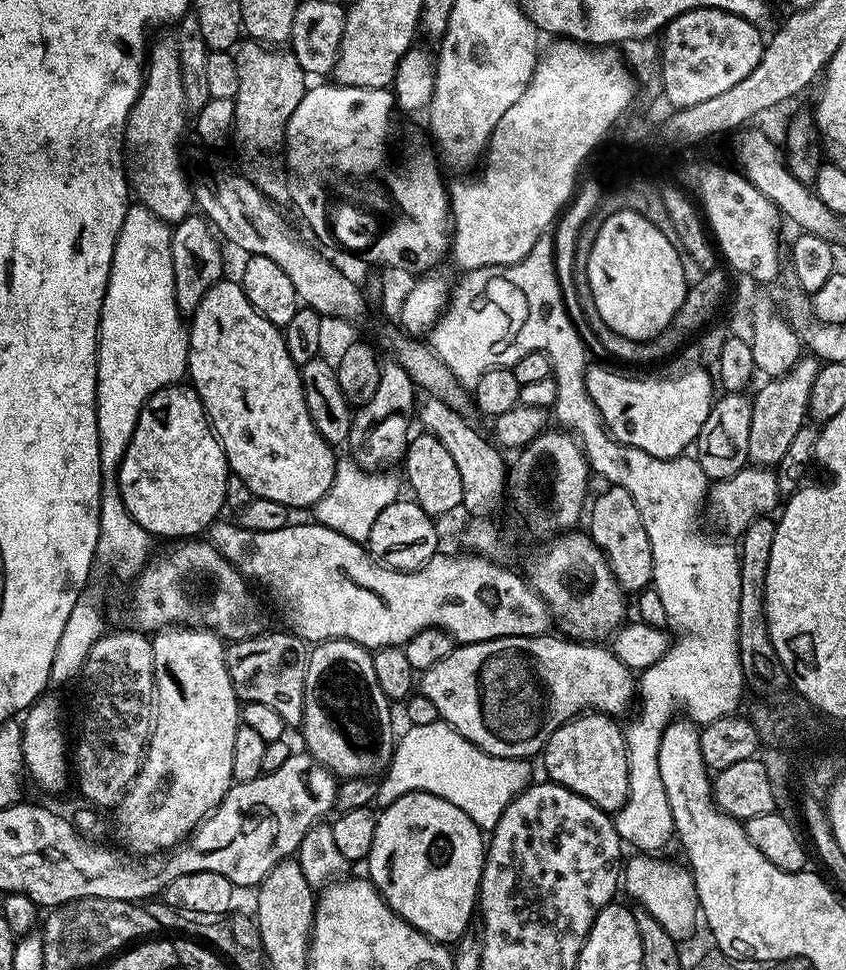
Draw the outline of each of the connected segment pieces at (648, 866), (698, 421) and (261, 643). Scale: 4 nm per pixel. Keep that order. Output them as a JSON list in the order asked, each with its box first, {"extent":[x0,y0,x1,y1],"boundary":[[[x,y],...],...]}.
[{"extent":[622,854,701,942],"boundary":[[[636,854],[636,857],[633,858],[632,861],[625,863],[622,868],[622,888],[629,892],[630,895],[636,899],[635,903],[639,905],[639,907],[645,908],[647,912],[650,914],[654,914],[654,918],[658,918],[658,922],[662,925],[662,930],[666,930],[666,934],[670,934],[677,942],[684,942],[684,939],[687,938],[688,935],[691,934],[692,931],[696,928],[696,920],[698,924],[698,917],[701,915],[700,911],[700,899],[696,896],[696,883],[694,882],[694,878],[692,877],[691,871],[683,863],[675,864],[672,860],[659,860],[661,857],[656,854]]]},{"extent":[586,364,714,460],"boundary":[[[592,364],[587,370],[586,388],[600,411],[605,428],[615,440],[654,458],[669,460],[685,455],[695,445],[714,401],[714,376],[709,369],[689,368],[679,375],[677,380],[659,380],[656,376],[635,380],[632,376]]]},{"extent":[224,630,309,725],"boundary":[[[265,630],[259,636],[238,640],[227,645],[224,664],[230,674],[230,682],[241,702],[262,702],[262,706],[274,706],[286,722],[303,725],[306,702],[306,670],[309,645],[291,631]]]}]

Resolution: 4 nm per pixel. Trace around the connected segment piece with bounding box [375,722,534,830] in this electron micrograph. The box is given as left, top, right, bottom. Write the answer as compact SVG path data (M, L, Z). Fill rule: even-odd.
M437 722L405 729L404 737L395 741L388 769L379 777L375 798L377 805L393 804L402 794L429 792L446 798L446 802L454 802L458 810L470 814L481 830L491 830L498 826L498 818L502 818L514 797L533 783L532 768L528 765L531 763L527 759L486 754L448 724Z

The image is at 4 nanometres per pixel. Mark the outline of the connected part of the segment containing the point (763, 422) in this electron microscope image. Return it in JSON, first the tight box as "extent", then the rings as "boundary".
{"extent":[748,354,821,466],"boundary":[[[811,354],[801,355],[800,360],[785,376],[769,379],[751,397],[753,414],[750,423],[748,459],[753,465],[776,466],[786,454],[791,440],[809,419],[808,403],[811,386],[819,374],[821,361]]]}

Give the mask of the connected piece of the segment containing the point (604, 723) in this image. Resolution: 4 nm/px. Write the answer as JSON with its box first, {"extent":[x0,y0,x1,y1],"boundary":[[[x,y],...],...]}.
{"extent":[542,712,628,814],"boundary":[[[602,712],[575,716],[550,734],[542,753],[551,783],[562,785],[609,814],[619,812],[628,797],[628,751],[621,725],[616,722]]]}

